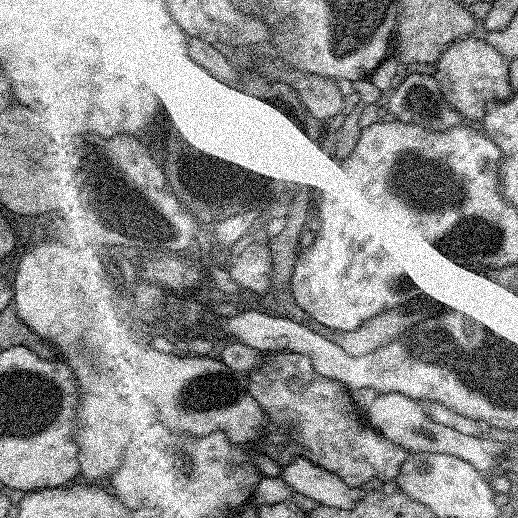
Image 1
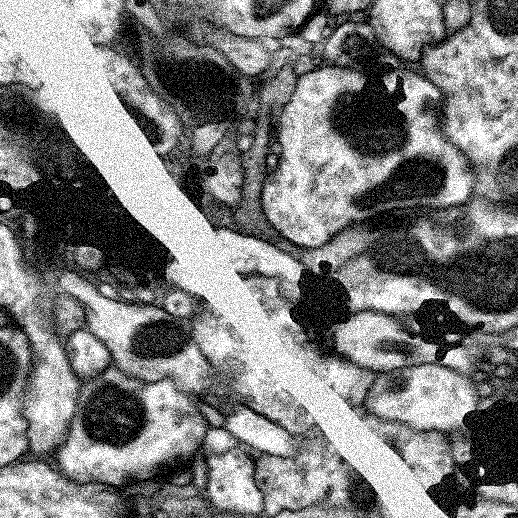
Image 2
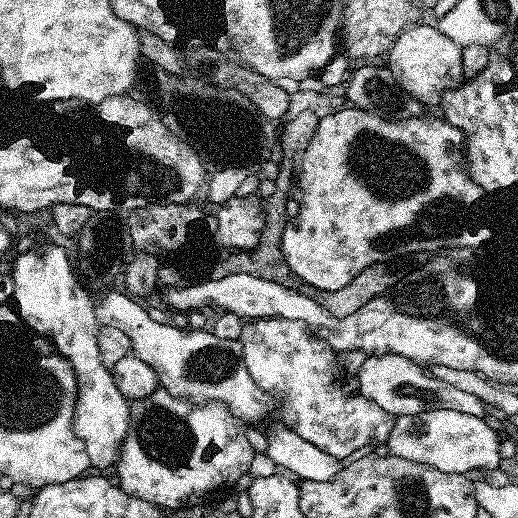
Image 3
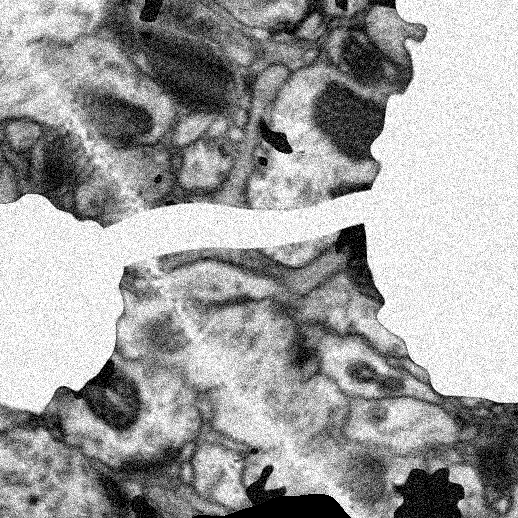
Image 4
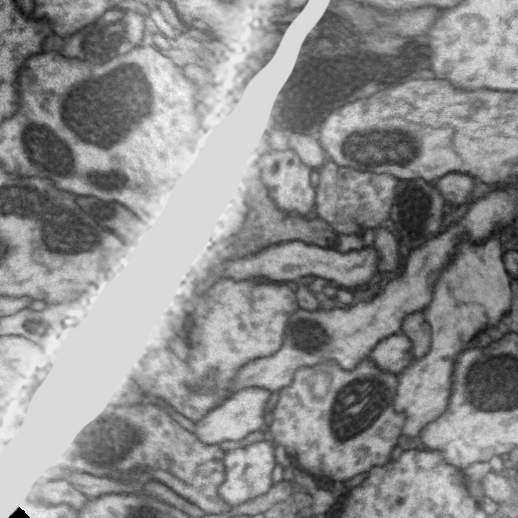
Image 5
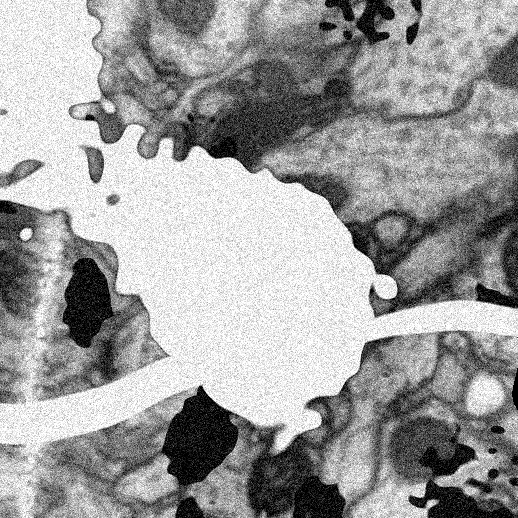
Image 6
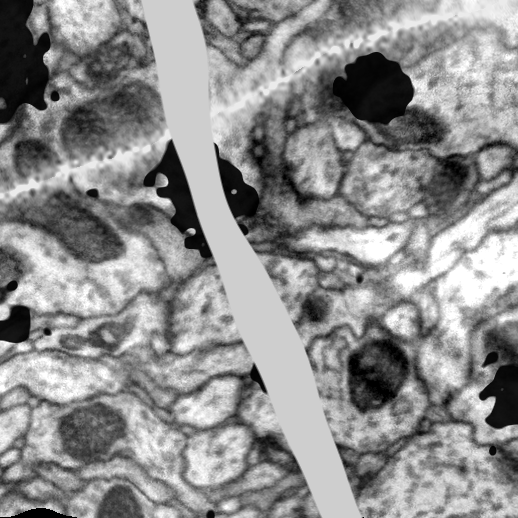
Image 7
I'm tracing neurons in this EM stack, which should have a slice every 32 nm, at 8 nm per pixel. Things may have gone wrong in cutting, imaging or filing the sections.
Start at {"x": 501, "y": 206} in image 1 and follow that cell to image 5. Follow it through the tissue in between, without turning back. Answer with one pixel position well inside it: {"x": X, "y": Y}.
{"x": 118, "y": 133}

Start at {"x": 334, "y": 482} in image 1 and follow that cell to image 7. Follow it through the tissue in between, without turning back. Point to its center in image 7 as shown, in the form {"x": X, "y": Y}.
{"x": 212, "y": 406}

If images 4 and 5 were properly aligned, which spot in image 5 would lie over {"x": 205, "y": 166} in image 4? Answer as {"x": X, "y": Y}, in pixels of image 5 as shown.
{"x": 290, "y": 185}

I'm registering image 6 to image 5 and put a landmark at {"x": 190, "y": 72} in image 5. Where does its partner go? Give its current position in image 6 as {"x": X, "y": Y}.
{"x": 159, "y": 115}

